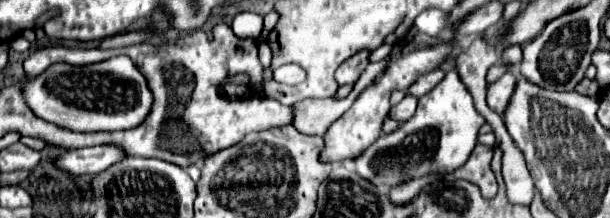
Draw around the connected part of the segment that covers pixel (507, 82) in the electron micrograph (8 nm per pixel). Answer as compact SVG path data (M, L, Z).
M506 72L500 80L496 80L494 84L488 86L488 96L486 96L486 102L488 106L502 116L506 104L508 104L508 98L512 96L512 90L516 86L516 74L514 72Z

